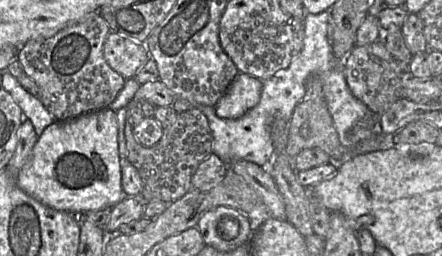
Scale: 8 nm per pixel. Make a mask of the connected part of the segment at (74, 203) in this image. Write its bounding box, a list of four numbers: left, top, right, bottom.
[17,108,126,212]

